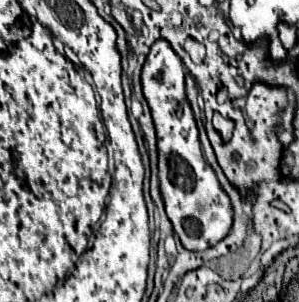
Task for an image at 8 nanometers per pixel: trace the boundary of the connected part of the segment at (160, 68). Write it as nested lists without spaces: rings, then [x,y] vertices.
[[[157,39],[151,45],[141,81],[157,129],[159,183],[167,217],[185,249],[203,251],[227,237],[233,223],[233,207],[229,195],[219,185],[215,171],[203,157],[191,105],[181,105],[185,103],[185,65],[165,39]]]

